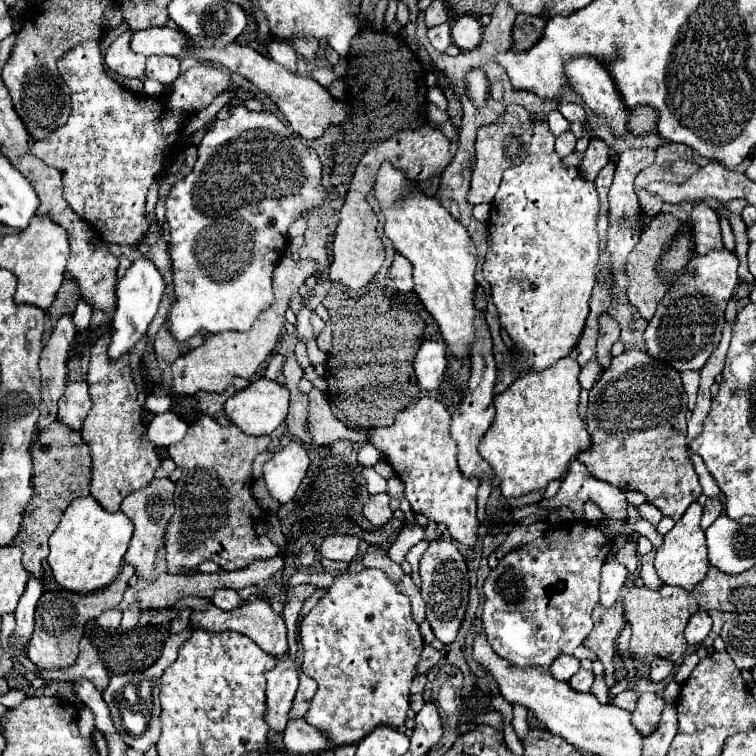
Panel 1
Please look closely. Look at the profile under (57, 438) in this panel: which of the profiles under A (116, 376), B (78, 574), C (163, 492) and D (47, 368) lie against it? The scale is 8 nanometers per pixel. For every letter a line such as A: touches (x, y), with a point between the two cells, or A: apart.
A: touches (91, 460)
B: touches (58, 524)
C: apart
D: touches (49, 425)

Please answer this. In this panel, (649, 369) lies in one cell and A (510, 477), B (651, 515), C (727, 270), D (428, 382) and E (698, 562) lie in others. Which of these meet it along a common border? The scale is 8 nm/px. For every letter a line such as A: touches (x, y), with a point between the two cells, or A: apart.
A: touches (589, 436)
B: touches (656, 507)
C: touches (662, 360)
D: apart
E: touches (685, 511)

